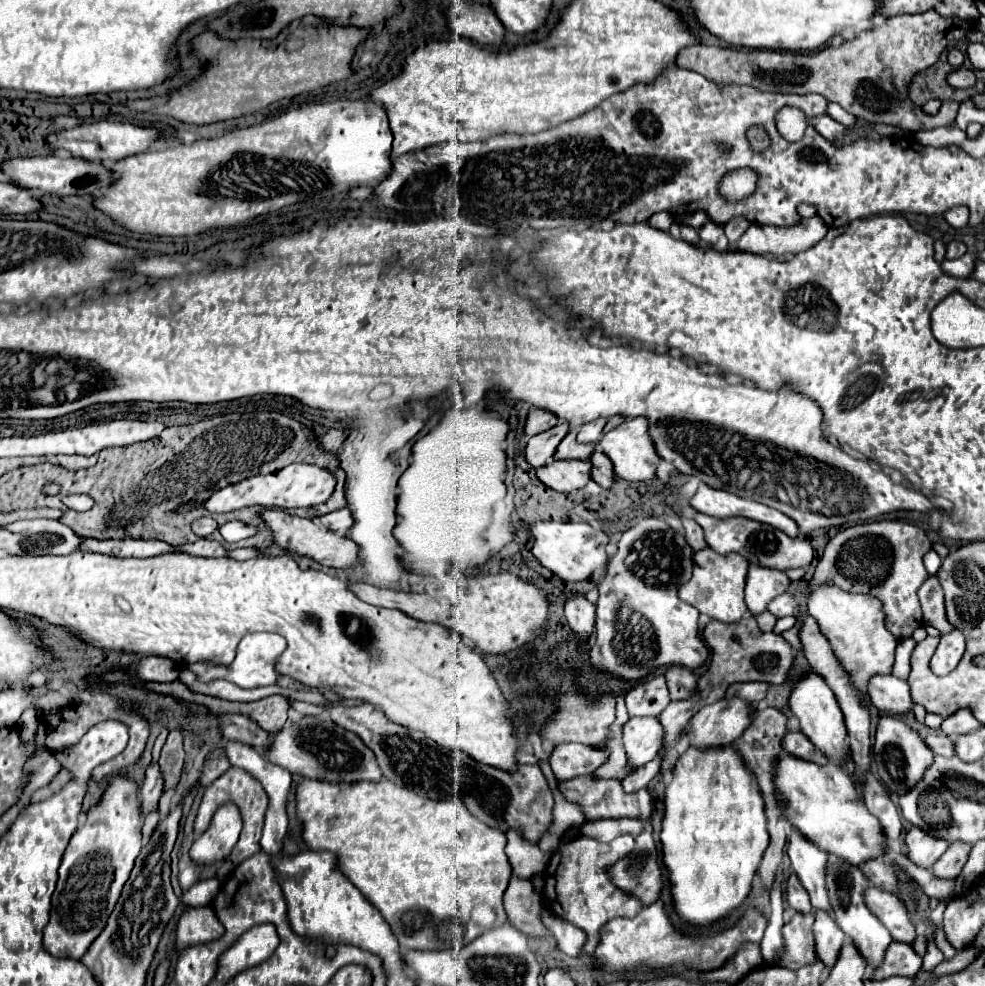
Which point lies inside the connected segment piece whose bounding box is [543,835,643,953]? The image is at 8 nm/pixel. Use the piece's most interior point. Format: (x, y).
(595, 900)

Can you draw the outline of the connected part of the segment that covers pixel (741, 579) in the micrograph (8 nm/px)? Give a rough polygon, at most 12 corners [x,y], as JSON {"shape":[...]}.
{"shape":[[695,551],[679,599],[717,621],[745,613],[747,559]]}

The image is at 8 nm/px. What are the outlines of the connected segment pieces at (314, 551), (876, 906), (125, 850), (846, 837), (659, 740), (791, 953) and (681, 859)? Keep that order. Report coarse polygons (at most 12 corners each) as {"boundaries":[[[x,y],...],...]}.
{"boundaries":[[[279,509],[261,517],[277,547],[325,567],[355,567],[359,547],[319,521]],[[869,887],[865,903],[895,941],[913,943],[911,913],[895,895]],[[111,777],[61,859],[43,945],[81,959],[141,851],[139,785]],[[781,755],[785,815],[861,865],[887,837],[849,773]],[[659,717],[629,719],[623,745],[629,763],[643,767],[663,747]],[[813,913],[783,927],[781,963],[799,969],[817,961]],[[733,745],[687,747],[661,843],[675,911],[747,899],[769,833]]]}

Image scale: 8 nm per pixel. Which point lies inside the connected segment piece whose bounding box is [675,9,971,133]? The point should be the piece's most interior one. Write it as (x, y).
(880, 96)

